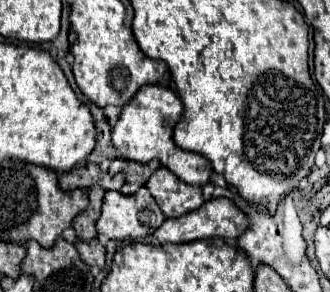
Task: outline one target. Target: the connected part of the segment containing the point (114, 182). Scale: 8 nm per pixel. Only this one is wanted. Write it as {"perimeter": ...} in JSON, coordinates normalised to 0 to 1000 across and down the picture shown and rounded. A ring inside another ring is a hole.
{"perimeter":[[[306,586],[303,613],[300,613],[300,630],[303,616],[315,620],[315,637],[312,644],[327,654],[327,651],[355,651],[361,654],[364,644],[361,637],[373,634],[379,627],[379,603],[373,592],[358,592],[348,603],[336,603],[327,592],[315,592]]]}

